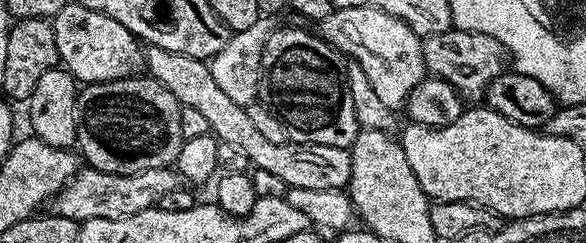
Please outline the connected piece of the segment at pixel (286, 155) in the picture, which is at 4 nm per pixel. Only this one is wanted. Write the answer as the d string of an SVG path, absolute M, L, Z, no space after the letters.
M149 47L144 54L146 72L151 79L156 80L182 106L191 106L206 118L208 130L219 142L231 142L239 146L250 158L253 169L261 168L282 178L288 188L301 188L302 190L330 190L338 188L347 189L352 169L352 153L349 149L338 146L318 146L317 144L279 144L270 142L259 132L254 122L250 122L247 107L231 98L214 82L214 74L209 61L190 58L186 54L178 54L174 50L162 50Z

